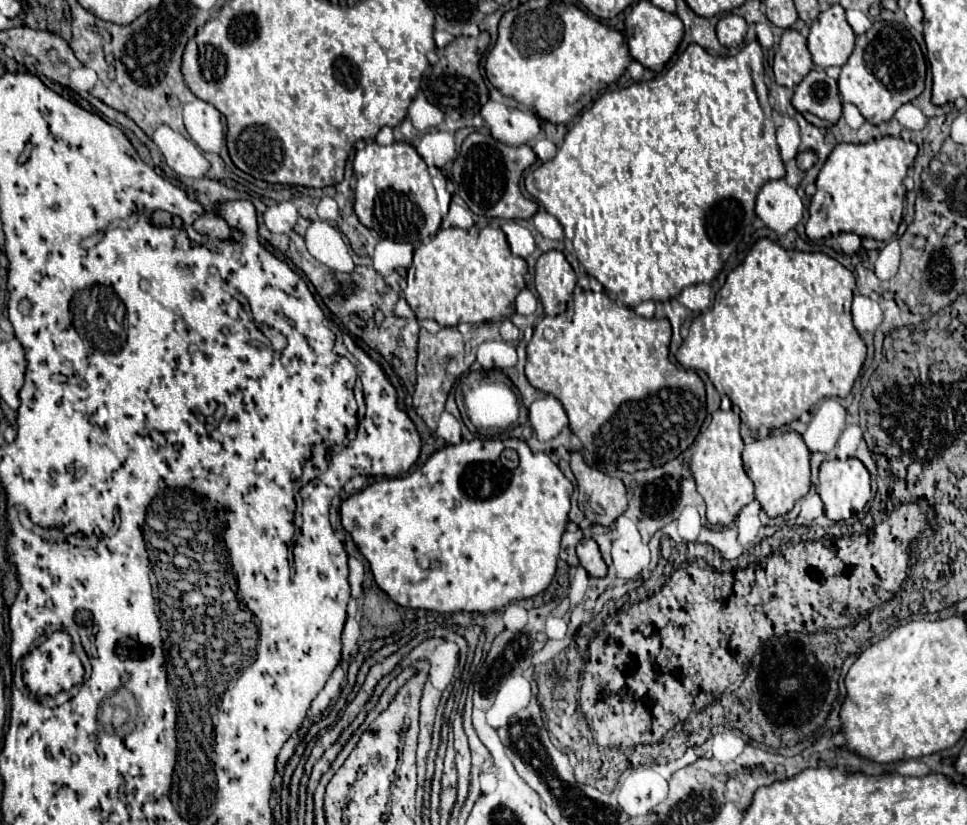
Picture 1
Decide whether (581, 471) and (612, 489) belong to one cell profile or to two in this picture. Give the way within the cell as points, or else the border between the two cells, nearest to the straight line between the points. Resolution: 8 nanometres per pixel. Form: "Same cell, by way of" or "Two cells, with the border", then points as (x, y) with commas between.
Same cell, by way of (597, 485)

